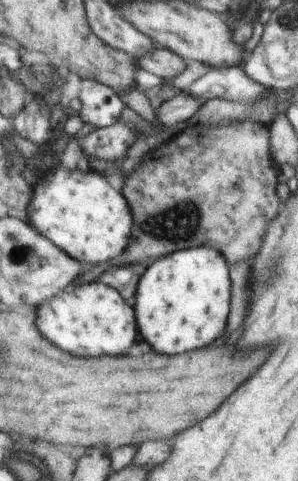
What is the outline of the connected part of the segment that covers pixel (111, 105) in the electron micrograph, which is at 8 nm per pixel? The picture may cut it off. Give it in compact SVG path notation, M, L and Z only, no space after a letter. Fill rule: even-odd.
M79 79L79 99L82 102L83 122L91 123L96 129L104 125L112 125L121 117L123 101L110 85L103 85L96 79Z

